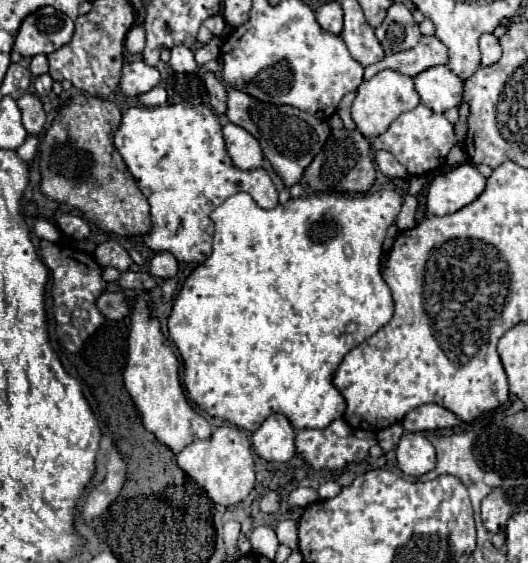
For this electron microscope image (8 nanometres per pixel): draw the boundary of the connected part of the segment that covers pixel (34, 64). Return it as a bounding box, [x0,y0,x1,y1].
[30,55,48,77]

